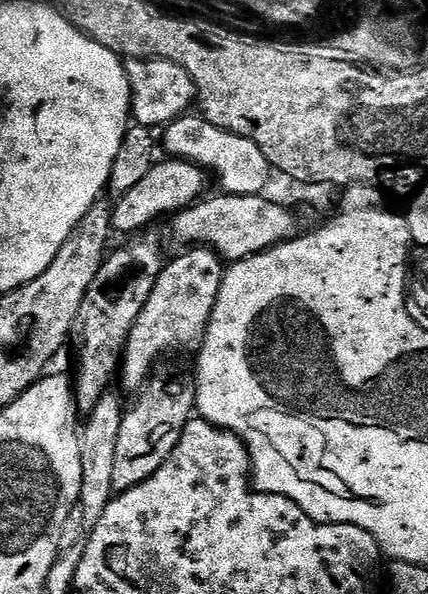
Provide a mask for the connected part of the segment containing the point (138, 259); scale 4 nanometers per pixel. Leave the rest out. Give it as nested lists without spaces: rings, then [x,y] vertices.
[[[149,233],[134,237],[129,240],[134,242],[119,247],[117,251],[114,249],[106,257],[95,280],[91,280],[91,288],[87,288],[87,296],[83,296],[79,316],[75,316],[71,350],[73,346],[77,353],[77,378],[72,379],[72,384],[73,398],[77,401],[77,409],[82,415],[95,412],[95,404],[99,404],[99,400],[103,400],[103,396],[110,393],[112,386],[109,385],[112,382],[114,385],[118,377],[131,328],[135,328],[135,320],[139,320],[143,304],[151,300],[155,280],[159,280],[159,276],[165,271],[167,253],[165,254],[161,247],[161,238],[157,234]]]

